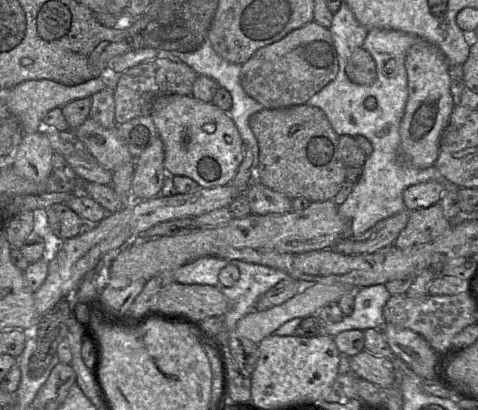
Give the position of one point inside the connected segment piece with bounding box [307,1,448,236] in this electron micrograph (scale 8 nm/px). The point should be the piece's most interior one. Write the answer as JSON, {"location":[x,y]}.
{"location":[379,194]}

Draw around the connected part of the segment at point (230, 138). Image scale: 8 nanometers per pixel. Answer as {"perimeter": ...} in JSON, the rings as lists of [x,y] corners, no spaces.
{"perimeter":[[[173,94],[157,98],[150,116],[164,145],[167,175],[189,177],[202,188],[231,183],[243,159],[244,142],[228,112],[191,95]]]}

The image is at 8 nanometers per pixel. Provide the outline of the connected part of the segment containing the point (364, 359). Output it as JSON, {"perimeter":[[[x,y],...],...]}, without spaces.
{"perimeter":[[[363,350],[350,357],[350,369],[360,379],[370,381],[382,389],[389,389],[394,385],[395,367],[392,360],[386,357]]]}

